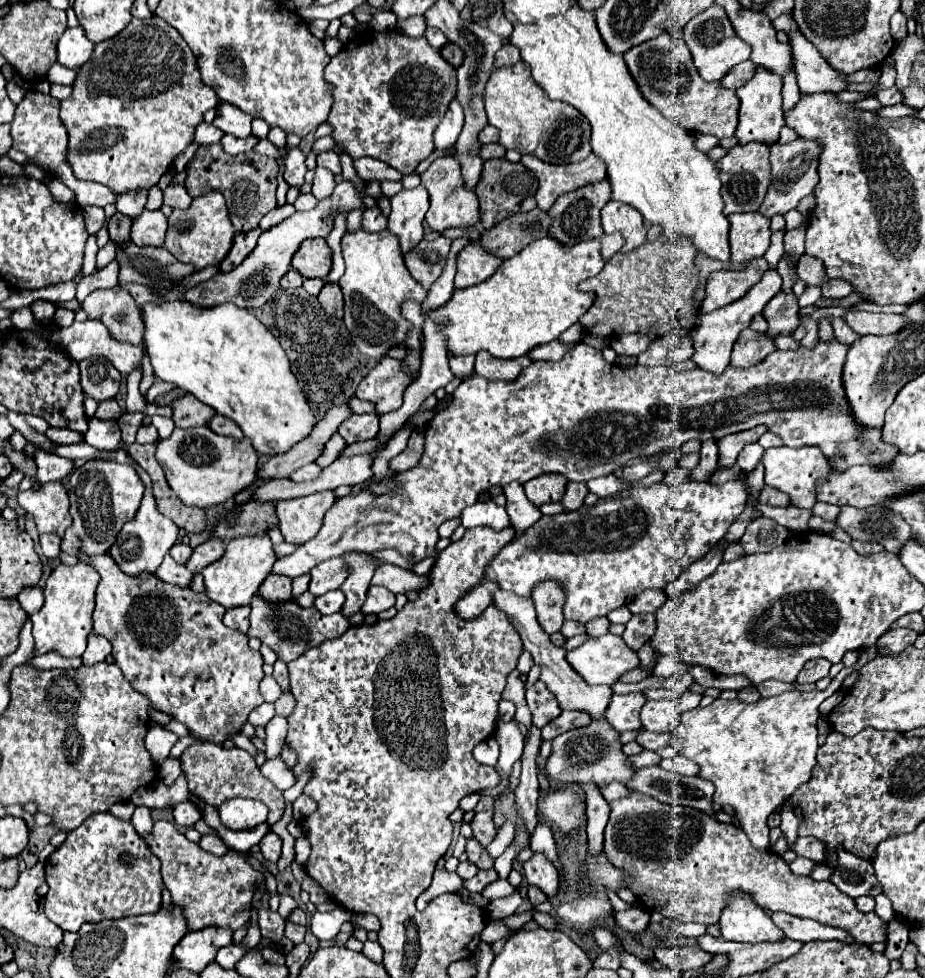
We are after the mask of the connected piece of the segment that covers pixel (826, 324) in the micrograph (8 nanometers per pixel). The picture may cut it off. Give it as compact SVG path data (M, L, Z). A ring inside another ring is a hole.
M827 318L818 320L818 336L822 341L832 341L835 339L832 325Z

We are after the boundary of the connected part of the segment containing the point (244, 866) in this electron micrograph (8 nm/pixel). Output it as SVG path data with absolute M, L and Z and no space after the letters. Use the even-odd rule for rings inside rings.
M170 821L154 823L154 839L150 847L162 861L164 885L172 893L174 903L182 909L190 931L200 931L204 927L228 927L238 931L250 923L252 899L260 883L266 881L266 875L248 863L246 853L228 851L222 857L212 855L198 843L188 841L186 835Z

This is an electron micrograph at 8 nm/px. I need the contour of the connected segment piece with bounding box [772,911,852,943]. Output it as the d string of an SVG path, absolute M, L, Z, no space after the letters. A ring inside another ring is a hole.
M776 911L776 913L772 913L772 921L776 923L776 927L780 927L784 931L786 937L790 937L794 941L808 943L808 941L818 941L818 939L820 941L838 939L838 941L844 941L844 943L852 943L850 935L846 931L830 927L830 925L822 925L818 921L812 921L812 919L792 917L788 913Z

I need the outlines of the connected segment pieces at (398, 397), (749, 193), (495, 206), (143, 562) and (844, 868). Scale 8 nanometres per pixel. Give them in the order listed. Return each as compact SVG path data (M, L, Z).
M384 357L358 385L356 397L376 403L378 415L394 411L402 405L402 395L406 387L416 379L414 373L402 369L400 359Z
M746 143L736 145L728 151L726 157L720 159L720 179L722 179L722 197L724 197L724 213L738 211L758 211L764 201L764 189L770 187L770 147L764 143Z
M490 159L484 161L484 171L480 177L480 185L476 187L476 195L480 201L480 227L490 229L502 219L520 211L520 203L524 197L534 195L538 189L536 177L522 163L510 163L506 159Z
M138 469L138 475L142 479L142 483L146 485L146 493L142 497L142 503L134 515L132 521L124 523L124 527L120 529L120 533L116 535L116 543L110 547L110 555L116 559L116 563L120 565L120 569L128 575L138 575L142 571L154 573L156 567L162 563L164 555L170 551L170 547L176 543L178 539L178 527L164 517L158 507L156 507L156 499L152 495L152 481L150 475L144 473L142 469Z
M842 849L838 851L838 867L834 869L834 877L830 881L842 893L854 899L860 895L876 897L878 893L882 893L882 887L872 871L872 863L856 855L850 855Z

